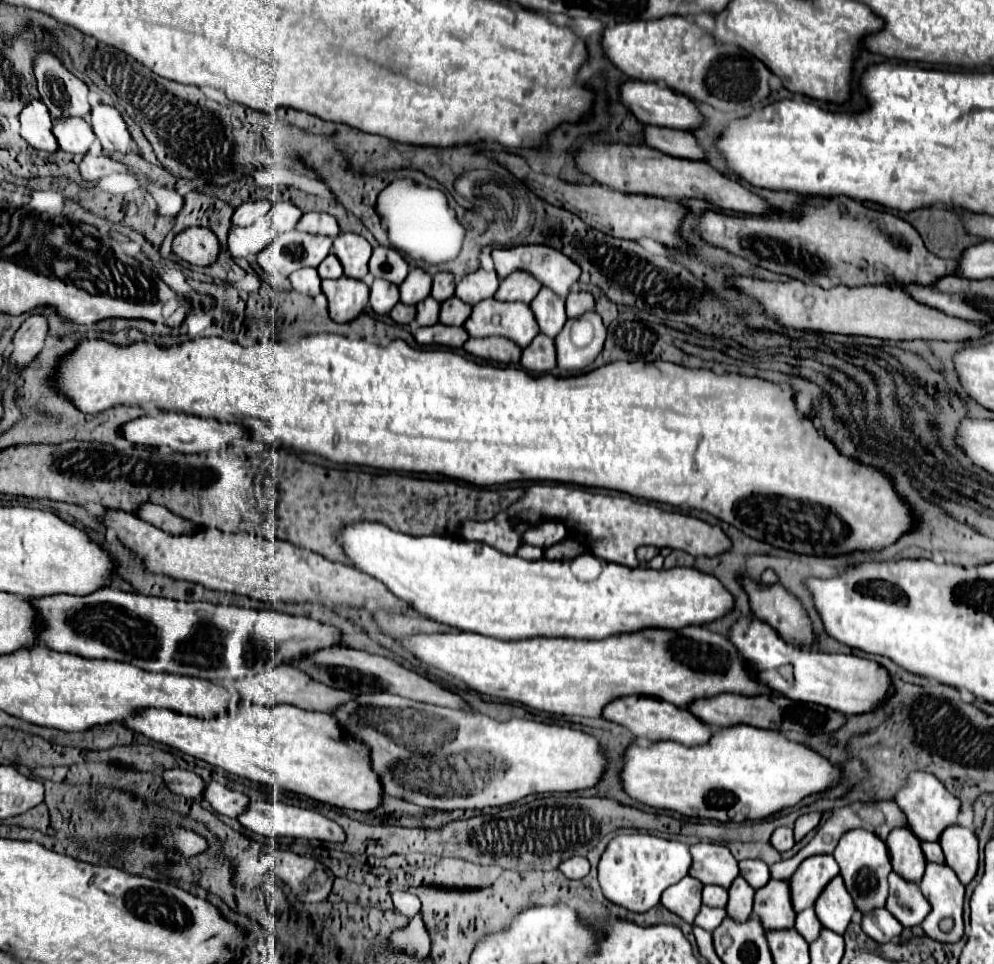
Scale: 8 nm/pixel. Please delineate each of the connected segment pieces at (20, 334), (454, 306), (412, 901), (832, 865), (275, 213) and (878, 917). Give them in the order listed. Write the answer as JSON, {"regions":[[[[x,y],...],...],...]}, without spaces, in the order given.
{"regions":[[[[31,314],[21,328],[15,332],[15,348],[11,352],[11,362],[17,366],[27,366],[43,348],[49,324],[45,314]]],[[[449,298],[445,302],[441,302],[441,314],[439,314],[439,322],[445,326],[463,326],[465,320],[471,314],[471,306],[465,306],[465,302],[461,302],[459,298]]],[[[395,892],[391,898],[393,898],[393,904],[395,904],[397,912],[401,912],[407,918],[413,918],[421,910],[419,898],[415,894],[411,894],[411,892]]],[[[829,854],[807,858],[799,870],[791,876],[791,898],[795,912],[801,912],[815,904],[821,890],[839,874],[837,862]]],[[[277,202],[273,204],[271,208],[271,224],[279,230],[279,232],[285,232],[285,230],[293,230],[297,220],[301,218],[301,210],[295,208],[291,202]]],[[[877,908],[877,910],[871,910],[871,914],[865,914],[861,920],[861,926],[863,926],[863,932],[879,944],[895,940],[903,930],[903,926],[887,908]]]]}

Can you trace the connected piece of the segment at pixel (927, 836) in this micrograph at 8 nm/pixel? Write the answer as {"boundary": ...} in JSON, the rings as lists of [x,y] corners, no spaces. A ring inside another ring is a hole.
{"boundary":[[[909,772],[903,780],[903,786],[895,792],[895,802],[907,816],[907,826],[919,840],[935,842],[935,840],[939,840],[939,834],[947,826],[957,824],[959,800],[953,794],[949,794],[949,790],[933,774]]]}

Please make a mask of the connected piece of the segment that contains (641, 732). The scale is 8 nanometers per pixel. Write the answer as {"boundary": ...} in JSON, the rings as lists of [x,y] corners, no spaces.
{"boundary":[[[621,696],[613,698],[603,708],[603,718],[623,724],[631,728],[631,734],[635,738],[647,738],[647,740],[675,740],[685,746],[699,746],[709,740],[711,730],[693,714],[689,714],[687,708],[677,708],[671,702],[649,698],[649,696]]]}

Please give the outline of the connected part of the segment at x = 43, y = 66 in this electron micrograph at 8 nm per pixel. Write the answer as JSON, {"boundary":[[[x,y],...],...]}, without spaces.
{"boundary":[[[39,54],[35,60],[37,88],[43,104],[49,108],[51,118],[87,118],[89,88],[85,82],[75,78],[53,54]]]}

